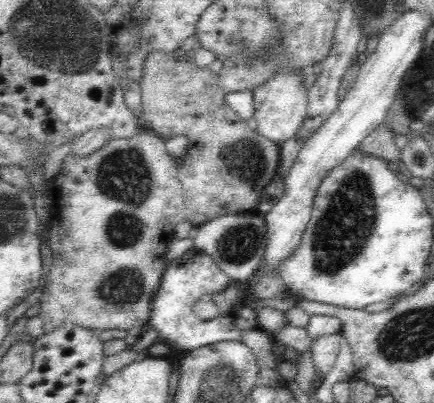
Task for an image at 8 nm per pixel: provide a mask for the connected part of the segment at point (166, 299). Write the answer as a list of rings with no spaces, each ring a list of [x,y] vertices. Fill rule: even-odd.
[[[195,248],[188,249],[184,255],[176,259],[168,259],[162,270],[160,285],[153,294],[151,302],[150,325],[160,330],[160,339],[166,340],[178,349],[193,350],[217,343],[218,341],[241,341],[254,353],[259,368],[264,366],[276,369],[280,357],[271,351],[272,337],[260,329],[242,330],[235,323],[235,314],[221,314],[214,319],[202,321],[193,312],[193,305],[201,299],[208,298],[213,293],[221,293],[232,282],[231,277],[216,265],[210,254]]]

